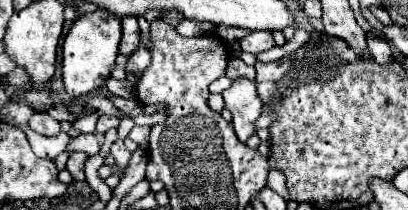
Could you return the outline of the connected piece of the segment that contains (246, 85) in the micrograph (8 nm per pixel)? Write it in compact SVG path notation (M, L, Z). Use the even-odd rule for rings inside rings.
M237 79L227 91L223 91L223 99L227 109L233 113L233 129L239 141L247 143L247 139L255 133L253 123L263 109L263 101L257 95L255 83L249 79Z

